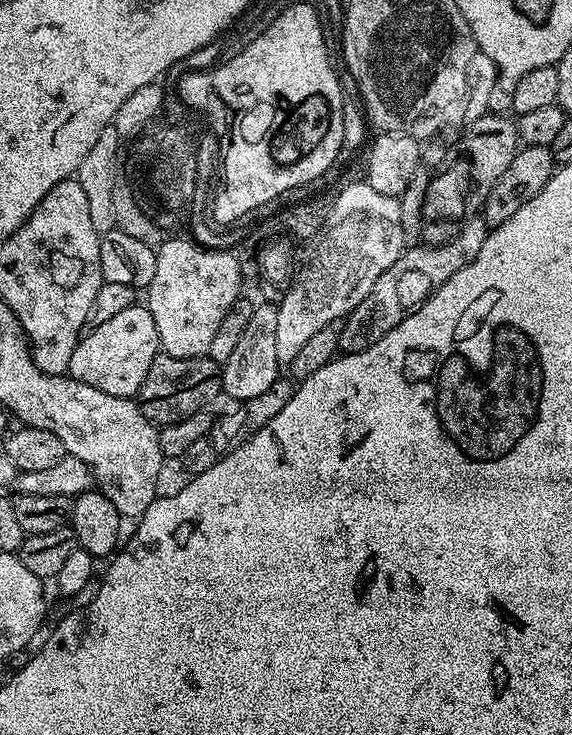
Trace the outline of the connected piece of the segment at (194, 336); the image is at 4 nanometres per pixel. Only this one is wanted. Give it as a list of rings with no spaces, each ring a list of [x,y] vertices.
[[[173,238],[164,241],[156,248],[156,265],[154,266],[154,282],[150,282],[146,289],[146,306],[150,314],[154,314],[154,326],[158,326],[158,338],[165,356],[194,360],[207,357],[210,350],[210,341],[226,318],[226,310],[234,306],[236,300],[241,299],[239,258],[232,250],[219,248],[205,248],[196,243],[195,239]]]

